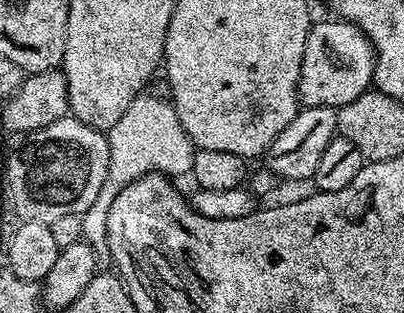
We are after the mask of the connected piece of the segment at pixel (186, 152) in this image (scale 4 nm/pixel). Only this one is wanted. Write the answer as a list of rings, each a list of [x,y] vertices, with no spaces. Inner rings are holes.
[[[141,95],[126,107],[122,119],[114,123],[106,131],[108,146],[110,147],[110,167],[106,171],[106,183],[102,183],[102,191],[98,191],[98,199],[90,203],[90,207],[82,214],[82,233],[81,238],[98,255],[104,255],[108,252],[108,240],[106,239],[106,215],[110,215],[110,203],[118,199],[118,195],[124,190],[131,181],[137,181],[139,177],[145,177],[147,173],[162,173],[166,177],[179,179],[180,176],[191,174],[196,146],[192,144],[190,135],[182,127],[182,123],[176,114],[176,108],[173,107],[171,100],[160,97],[148,97]]]

